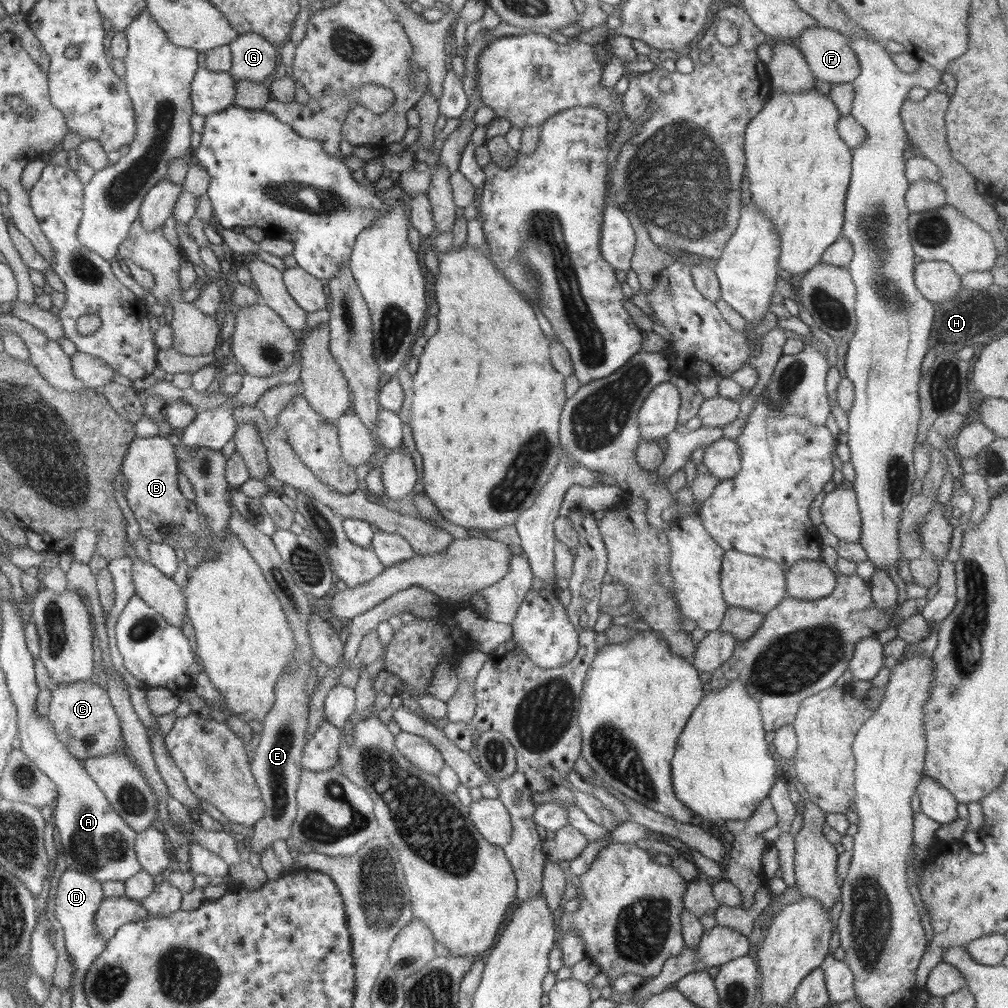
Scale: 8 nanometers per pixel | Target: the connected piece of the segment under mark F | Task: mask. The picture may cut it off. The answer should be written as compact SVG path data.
M820 25L805 28L796 42L815 78L830 84L851 83L861 71L860 63L845 35Z

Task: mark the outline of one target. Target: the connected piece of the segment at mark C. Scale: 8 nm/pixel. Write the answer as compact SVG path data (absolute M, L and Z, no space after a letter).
M92 681L62 684L52 691L47 713L58 740L79 761L114 753L129 755L115 708L109 695Z

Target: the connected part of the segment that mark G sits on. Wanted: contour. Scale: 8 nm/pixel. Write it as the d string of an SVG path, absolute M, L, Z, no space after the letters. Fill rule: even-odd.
M244 33L230 44L231 69L229 73L236 79L267 83L274 75L278 49L263 36Z

